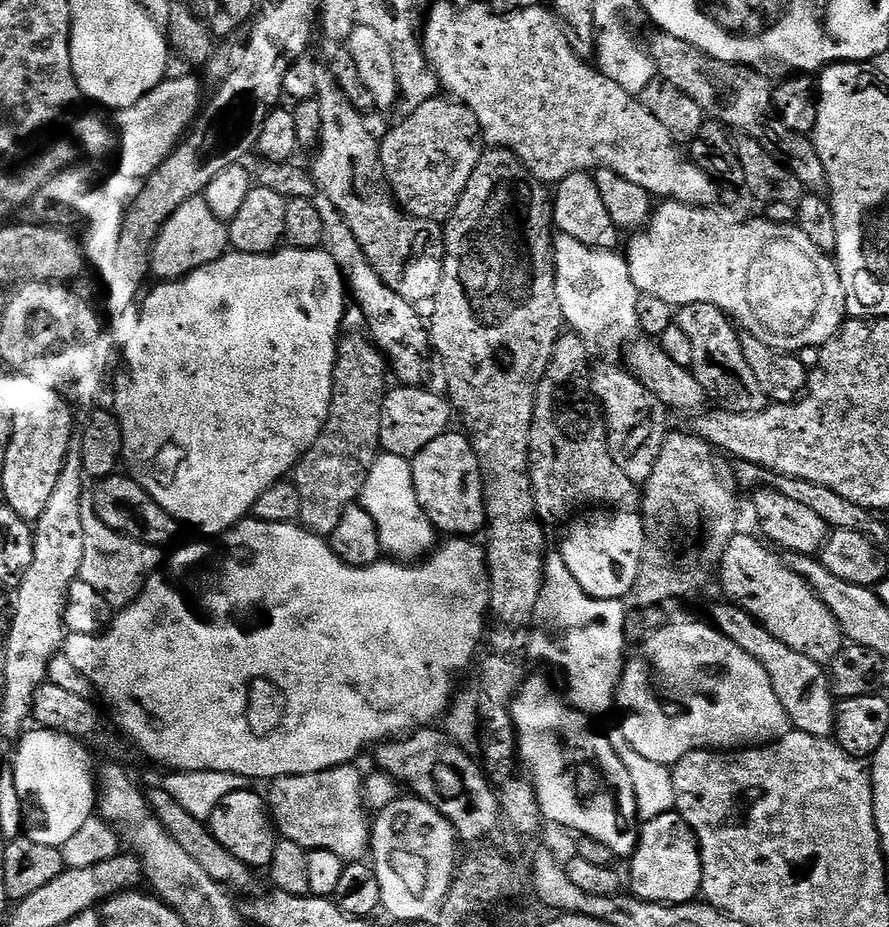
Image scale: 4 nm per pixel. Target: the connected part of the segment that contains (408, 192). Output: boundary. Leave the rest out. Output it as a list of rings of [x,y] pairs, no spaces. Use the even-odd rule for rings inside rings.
[[[437,98],[430,102],[422,102],[422,106],[418,106],[418,110],[407,113],[403,117],[404,121],[390,129],[380,140],[380,167],[382,169],[382,180],[386,185],[387,191],[399,207],[403,208],[410,216],[416,216],[419,220],[434,220],[437,222],[447,221],[453,210],[458,206],[458,198],[462,198],[462,190],[466,190],[466,186],[470,182],[470,178],[474,174],[474,170],[478,166],[482,155],[482,137],[480,135],[480,123],[478,118],[474,118],[474,114],[468,107],[458,100],[451,98]]]

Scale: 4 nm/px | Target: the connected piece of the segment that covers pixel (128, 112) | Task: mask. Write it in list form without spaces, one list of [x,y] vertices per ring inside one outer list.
[[[196,76],[186,78],[165,78],[150,94],[146,94],[134,106],[111,113],[112,124],[104,116],[81,115],[75,121],[76,144],[85,152],[85,157],[108,156],[112,152],[112,128],[116,131],[116,156],[120,159],[120,172],[128,180],[143,182],[148,179],[176,145],[184,139],[202,111],[200,84]]]

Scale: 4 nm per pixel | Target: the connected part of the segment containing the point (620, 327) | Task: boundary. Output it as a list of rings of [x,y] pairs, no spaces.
[[[557,235],[554,240],[556,249],[556,289],[558,290],[558,306],[562,306],[565,325],[575,335],[583,338],[589,345],[605,344],[608,348],[623,349],[629,342],[637,339],[638,298],[640,291],[634,286],[634,278],[630,278],[628,261],[619,251],[607,248],[587,248],[576,238]]]

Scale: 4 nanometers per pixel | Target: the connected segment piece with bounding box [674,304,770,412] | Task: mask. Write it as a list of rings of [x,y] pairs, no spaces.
[[[709,304],[686,306],[675,313],[674,320],[690,337],[694,350],[694,362],[690,371],[694,374],[694,378],[698,378],[698,386],[702,386],[702,390],[713,405],[726,412],[761,412],[768,407],[770,403],[768,395],[762,390],[758,378],[754,378],[750,362],[746,362],[741,333],[721,308]]]

